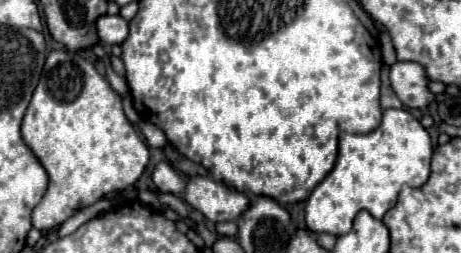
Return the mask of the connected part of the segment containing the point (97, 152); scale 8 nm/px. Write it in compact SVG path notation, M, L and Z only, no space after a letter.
M53 50L25 112L21 134L49 174L49 188L33 208L33 226L51 230L109 192L133 186L149 162L149 148L127 120L119 94L83 56Z

